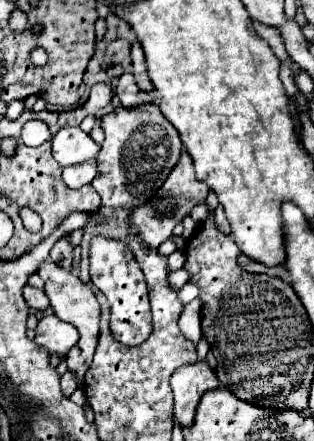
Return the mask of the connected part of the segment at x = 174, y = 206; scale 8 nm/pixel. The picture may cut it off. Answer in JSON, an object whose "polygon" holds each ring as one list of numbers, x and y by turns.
{"polygon":[[182,151,176,167,170,171,170,175,162,183,160,191,156,191,156,195,148,203,144,203,144,205,136,207,136,211,132,211,130,223,138,229,142,243,148,243,148,247,156,249,160,243,164,243,172,235,174,225,180,223,196,203,206,201,206,195,208,195,208,185,200,183,196,179,193,161,186,151]]}

